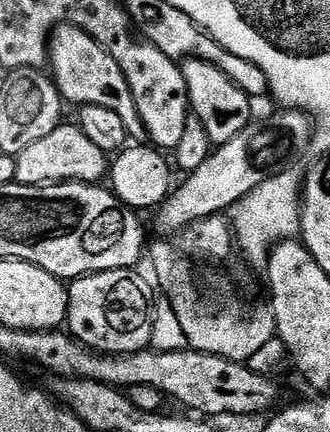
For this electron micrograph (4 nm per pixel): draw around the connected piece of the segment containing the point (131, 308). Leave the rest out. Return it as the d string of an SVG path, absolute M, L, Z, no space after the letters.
M116 269L78 277L68 286L67 329L81 344L96 352L124 355L148 350L157 329L157 301L147 278L137 269Z

